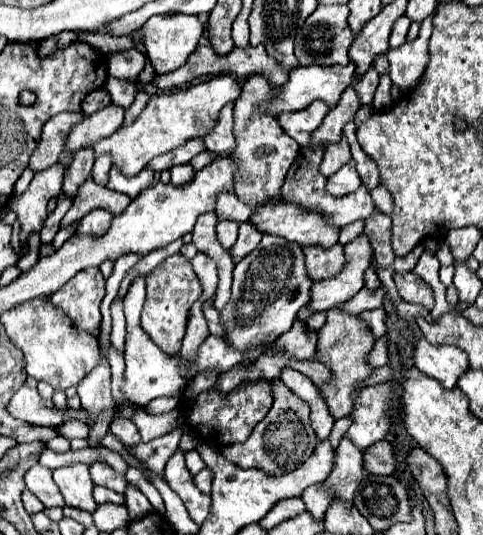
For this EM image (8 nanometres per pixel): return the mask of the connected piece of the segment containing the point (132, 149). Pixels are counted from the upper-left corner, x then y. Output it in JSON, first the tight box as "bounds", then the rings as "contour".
{"bounds":[92,75,242,177],"contour":[[[216,75],[210,81],[192,85],[182,91],[154,95],[148,101],[146,109],[140,113],[140,117],[132,125],[120,127],[114,135],[94,143],[92,149],[94,149],[96,157],[102,153],[110,153],[114,159],[114,165],[120,167],[124,175],[132,177],[132,175],[140,173],[152,157],[172,151],[172,149],[184,145],[188,139],[206,137],[206,133],[210,133],[210,129],[218,123],[220,109],[226,103],[236,101],[240,97],[240,91],[242,91],[242,87],[234,77]]]}

